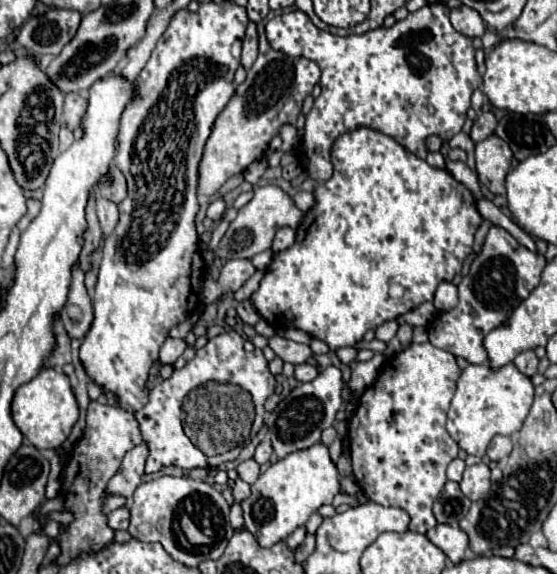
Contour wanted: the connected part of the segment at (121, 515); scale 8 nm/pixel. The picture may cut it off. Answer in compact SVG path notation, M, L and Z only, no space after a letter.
M120 507L112 513L108 513L108 525L116 531L116 529L128 529L128 523L130 523L130 511L128 507Z

